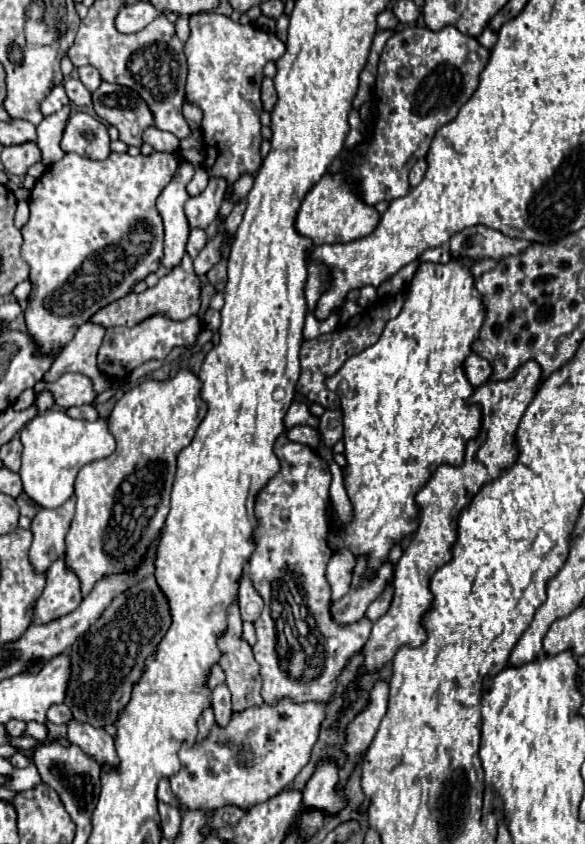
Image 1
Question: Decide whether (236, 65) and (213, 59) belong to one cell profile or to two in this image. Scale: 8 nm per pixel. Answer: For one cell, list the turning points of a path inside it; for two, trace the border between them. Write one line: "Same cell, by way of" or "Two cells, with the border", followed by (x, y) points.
Same cell, by way of (226, 59)

